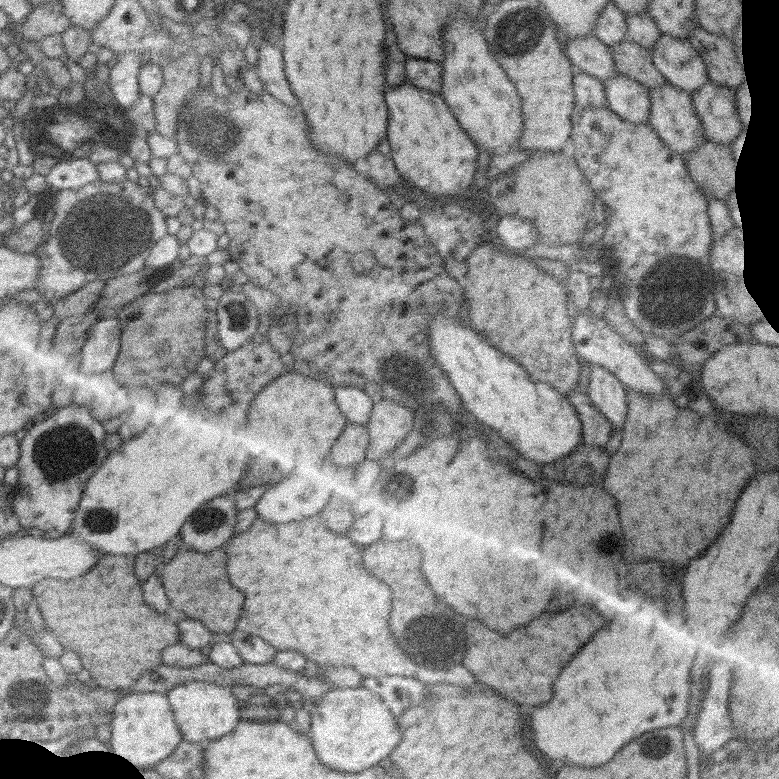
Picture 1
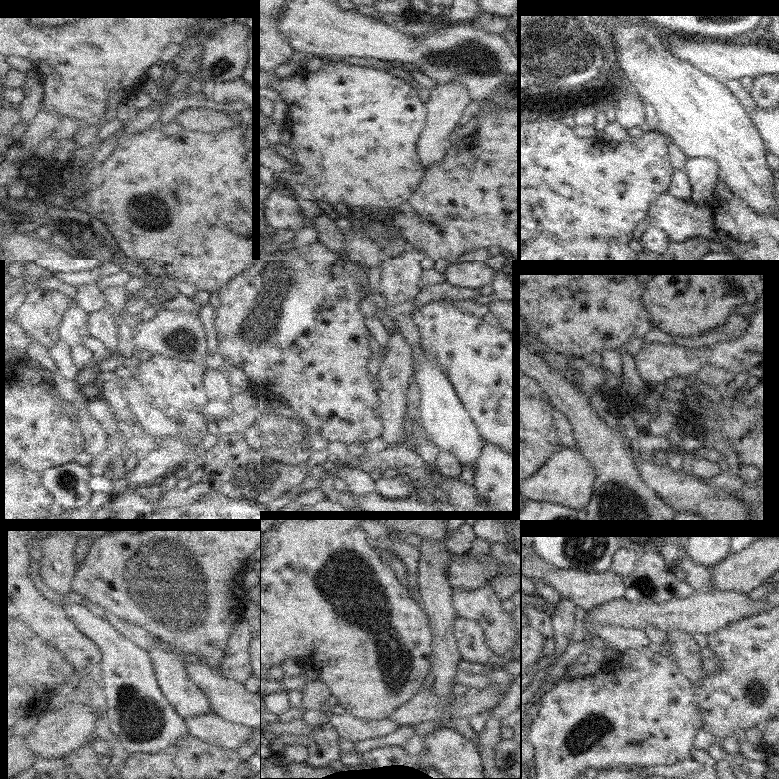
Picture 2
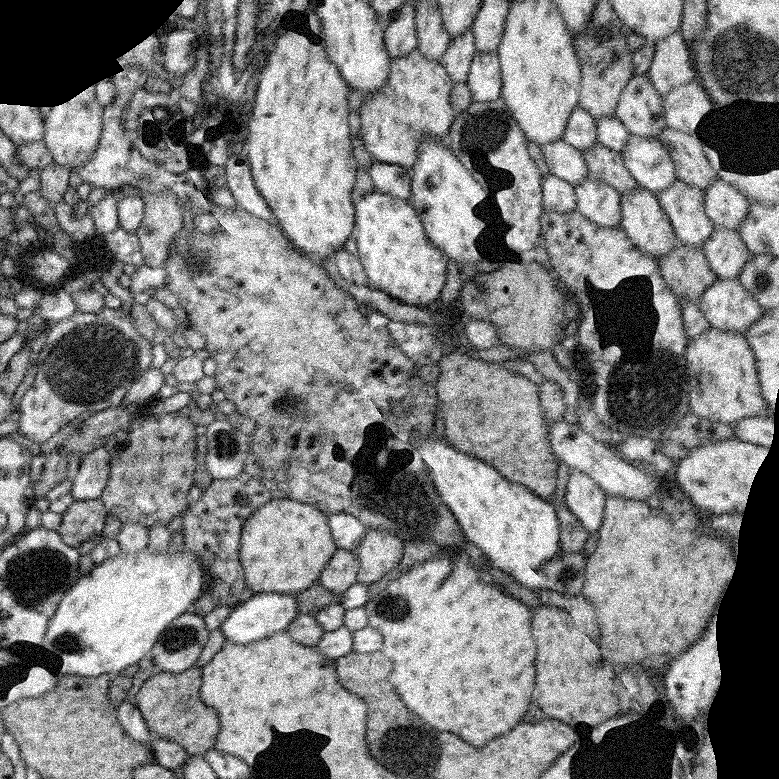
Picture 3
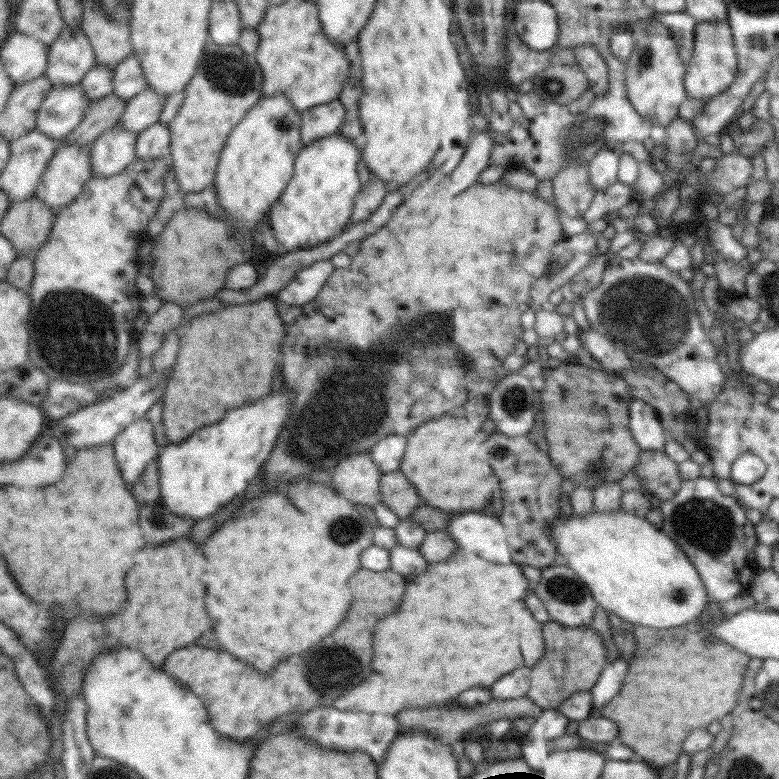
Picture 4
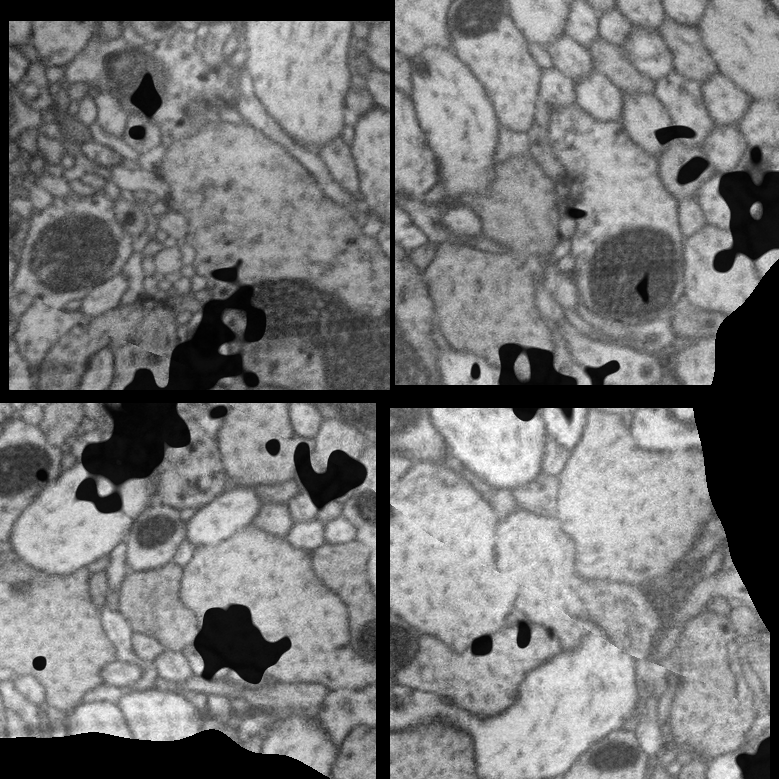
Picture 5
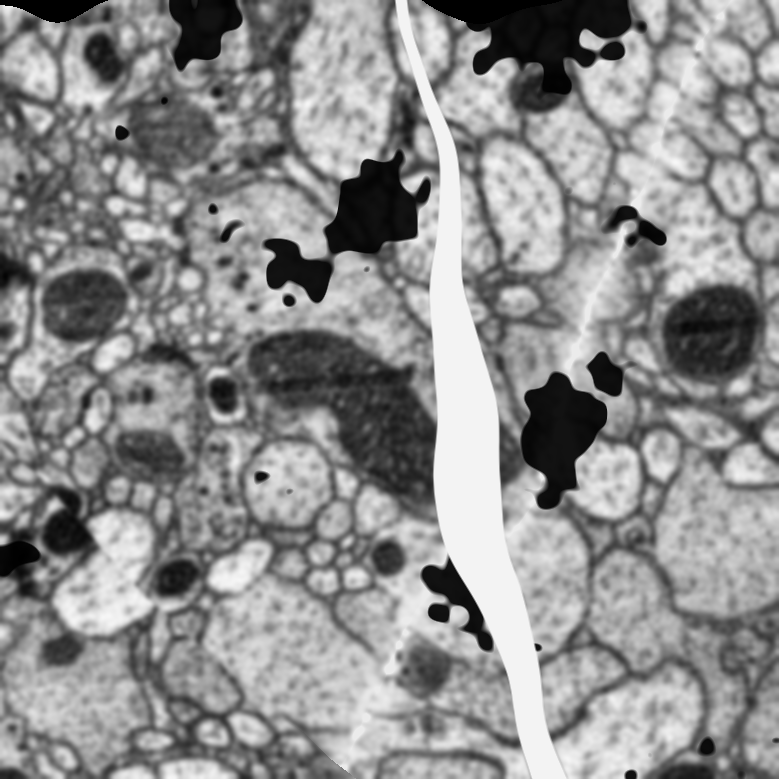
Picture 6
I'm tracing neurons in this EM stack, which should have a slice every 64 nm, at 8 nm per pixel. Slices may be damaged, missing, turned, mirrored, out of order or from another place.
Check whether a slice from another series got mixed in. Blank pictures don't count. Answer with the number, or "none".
2

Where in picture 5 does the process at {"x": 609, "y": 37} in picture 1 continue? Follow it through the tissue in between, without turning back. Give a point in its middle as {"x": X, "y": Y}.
{"x": 583, "y": 23}

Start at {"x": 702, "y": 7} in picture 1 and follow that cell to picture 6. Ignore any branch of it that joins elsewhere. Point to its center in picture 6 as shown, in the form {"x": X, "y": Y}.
{"x": 776, "y": 63}

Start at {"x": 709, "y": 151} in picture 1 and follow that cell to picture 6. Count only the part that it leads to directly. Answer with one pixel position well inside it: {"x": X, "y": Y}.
{"x": 767, "y": 234}

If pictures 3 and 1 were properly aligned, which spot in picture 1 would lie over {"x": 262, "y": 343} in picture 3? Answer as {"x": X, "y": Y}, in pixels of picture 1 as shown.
{"x": 276, "y": 218}

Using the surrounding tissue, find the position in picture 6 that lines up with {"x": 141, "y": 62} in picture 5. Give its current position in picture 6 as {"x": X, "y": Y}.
{"x": 170, "y": 112}

